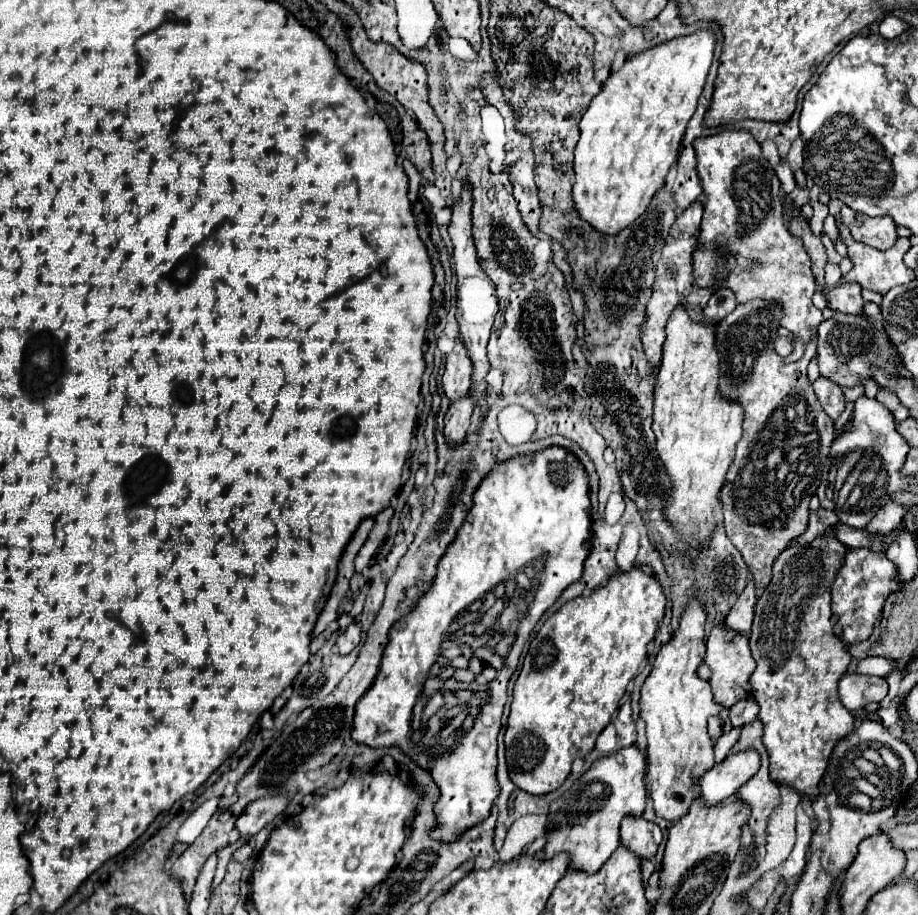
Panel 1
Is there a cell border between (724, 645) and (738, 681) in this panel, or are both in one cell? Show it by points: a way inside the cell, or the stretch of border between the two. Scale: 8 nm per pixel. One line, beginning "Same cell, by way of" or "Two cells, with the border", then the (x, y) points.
Same cell, by way of (732, 663)

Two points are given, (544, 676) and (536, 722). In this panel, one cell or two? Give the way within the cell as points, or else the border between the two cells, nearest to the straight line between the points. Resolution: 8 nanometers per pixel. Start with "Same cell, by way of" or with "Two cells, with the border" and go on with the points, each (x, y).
Same cell, by way of (542, 692)

